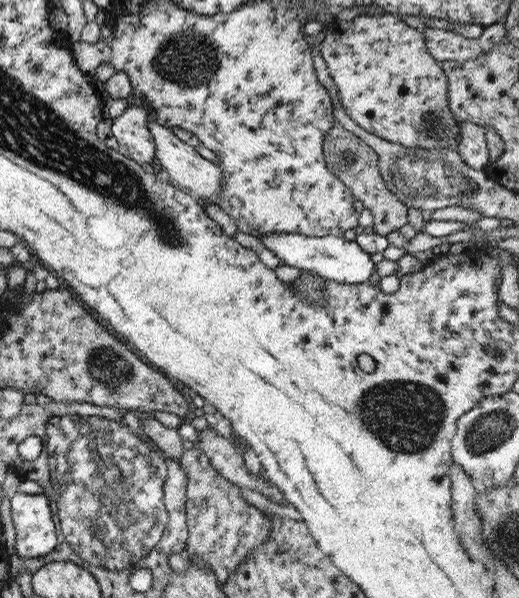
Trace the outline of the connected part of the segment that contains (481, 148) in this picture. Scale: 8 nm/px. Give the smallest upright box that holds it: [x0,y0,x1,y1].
[456,123,489,169]

